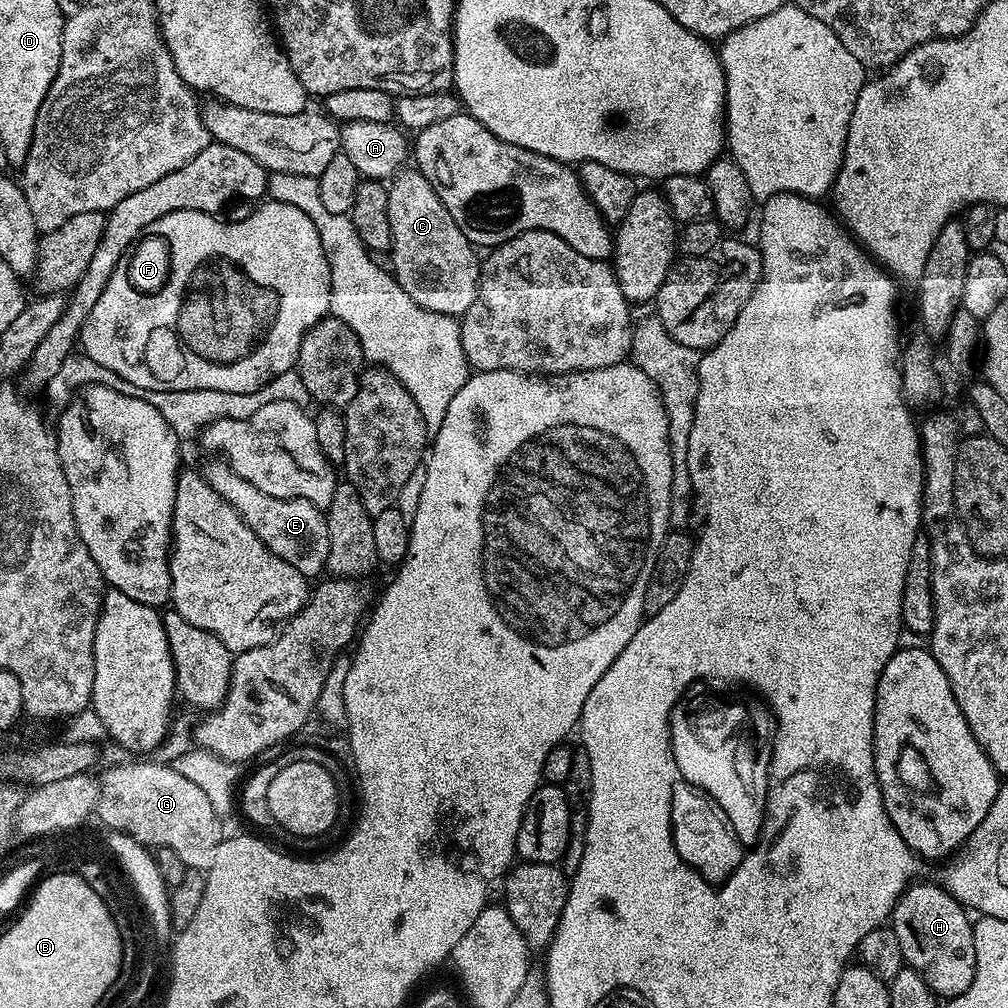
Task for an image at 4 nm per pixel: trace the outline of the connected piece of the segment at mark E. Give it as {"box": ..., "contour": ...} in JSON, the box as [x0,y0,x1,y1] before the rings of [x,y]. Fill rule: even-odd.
{"box":[202,459,328,577],"contour":[[[223,459],[209,460],[212,461],[202,468],[204,481],[214,486],[214,490],[218,490],[218,494],[222,494],[222,498],[226,498],[234,510],[238,510],[246,526],[250,526],[250,530],[254,530],[254,534],[258,534],[258,538],[262,538],[264,545],[278,554],[282,562],[290,562],[290,566],[294,566],[294,570],[303,576],[319,577],[319,572],[323,573],[328,563],[328,527],[324,521],[324,512],[305,500],[283,500],[262,494],[258,486],[250,486],[246,478],[234,474],[232,467],[224,463]]]}

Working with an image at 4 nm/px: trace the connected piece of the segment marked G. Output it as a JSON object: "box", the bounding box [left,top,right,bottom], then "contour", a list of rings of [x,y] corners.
{"box":[95,763,222,870],"contour":[[[171,763],[165,764],[116,764],[113,768],[108,768],[104,772],[104,777],[99,777],[100,797],[96,799],[95,815],[100,816],[100,820],[105,829],[112,829],[118,832],[124,832],[130,835],[138,843],[147,846],[149,849],[169,848],[178,854],[178,858],[182,858],[185,868],[189,870],[207,870],[214,862],[214,854],[218,850],[222,833],[220,833],[221,817],[214,814],[214,806],[210,806],[210,801],[206,799],[206,794],[202,794],[202,790],[198,786],[194,786],[194,782],[190,782],[190,778],[182,778],[182,774],[178,774],[178,770],[172,768]]]}

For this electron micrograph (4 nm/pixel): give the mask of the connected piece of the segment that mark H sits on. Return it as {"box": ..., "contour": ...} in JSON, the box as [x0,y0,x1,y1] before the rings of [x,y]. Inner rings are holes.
{"box":[890,882,976,998],"contour":[[[913,882],[904,889],[900,901],[892,908],[890,927],[892,933],[898,938],[898,946],[902,946],[905,965],[913,968],[937,997],[951,998],[970,990],[970,982],[974,982],[976,959],[974,958],[974,934],[972,933],[973,921],[968,920],[969,913],[964,905],[955,900],[939,883],[920,883]]]}

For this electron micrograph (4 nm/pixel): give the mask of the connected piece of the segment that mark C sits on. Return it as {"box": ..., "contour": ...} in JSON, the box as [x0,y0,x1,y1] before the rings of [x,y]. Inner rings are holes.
{"box":[387,166,482,318],"contour":[[[408,166],[396,173],[387,185],[388,209],[390,210],[390,234],[392,235],[393,270],[392,275],[426,310],[443,316],[463,318],[466,310],[474,303],[480,285],[480,270],[482,267],[481,257],[476,257],[477,249],[462,234],[458,222],[450,218],[450,210],[438,198],[436,188],[415,167]]]}

